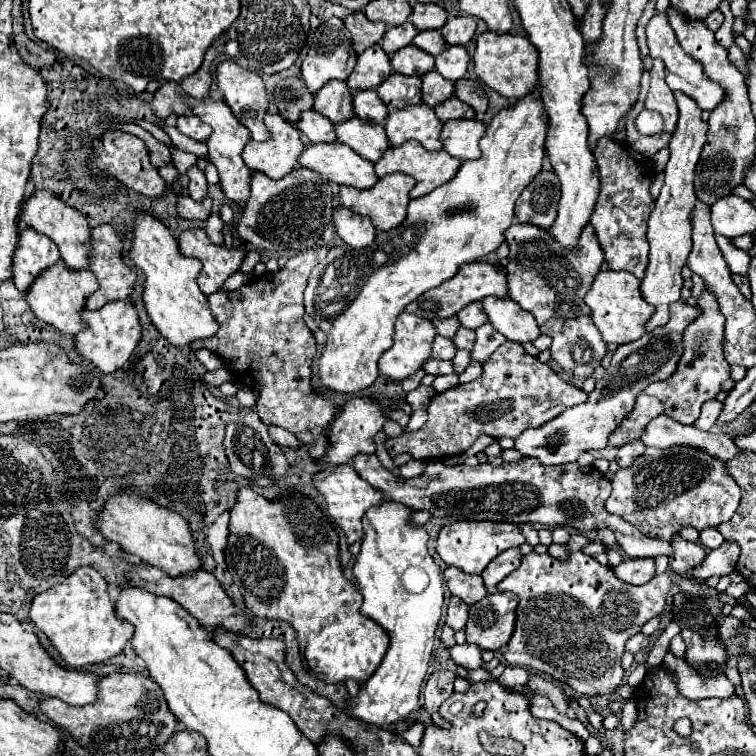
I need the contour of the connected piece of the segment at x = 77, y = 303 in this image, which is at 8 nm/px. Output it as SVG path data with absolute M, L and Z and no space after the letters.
M59 260L53 268L49 268L49 272L43 272L35 280L33 288L29 288L29 292L25 294L25 300L29 302L29 306L33 308L33 312L39 320L55 326L63 334L75 336L77 332L85 330L85 326L87 326L81 318L81 310L85 310L85 300L97 288L99 288L99 282L91 270L71 270L71 268L65 268L63 260Z

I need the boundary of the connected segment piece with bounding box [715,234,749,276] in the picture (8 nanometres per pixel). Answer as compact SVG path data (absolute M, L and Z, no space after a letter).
M717 234L715 240L717 240L717 246L721 248L721 254L723 254L723 258L725 258L729 270L731 270L733 274L745 276L745 272L747 272L747 268L749 268L749 254L747 254L745 250L735 248L735 246L731 244L731 240L725 238L725 236L719 236L719 234Z

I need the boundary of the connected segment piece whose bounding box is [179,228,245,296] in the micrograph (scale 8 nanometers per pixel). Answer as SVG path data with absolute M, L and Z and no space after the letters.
M193 228L185 230L179 236L179 250L185 256L197 258L203 262L199 288L205 296L219 292L225 280L235 274L245 258L245 248L227 248L225 244L213 244L205 230Z

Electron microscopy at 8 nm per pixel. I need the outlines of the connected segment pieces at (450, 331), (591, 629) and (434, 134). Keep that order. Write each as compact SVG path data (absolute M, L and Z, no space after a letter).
M451 316L451 318L445 318L445 320L441 320L441 318L433 320L433 326L437 328L437 332L439 332L441 336L445 336L445 338L453 338L455 332L457 332L457 328L459 328L461 324L459 324L457 316Z
M573 534L567 544L571 548L571 558L567 562L559 562L549 554L531 552L523 556L517 570L497 584L497 590L515 592L519 596L515 630L509 644L503 648L503 658L509 666L545 672L555 680L569 684L581 696L603 696L617 690L623 682L621 656L625 652L625 642L637 634L647 620L659 616L665 610L671 578L667 574L657 574L653 580L641 586L625 584L613 574L611 566L601 566L593 556L585 556L581 552L585 544L589 544L585 536Z
M427 104L395 110L385 120L385 132L391 146L399 146L407 140L417 140L429 150L441 150L441 128L443 122Z

